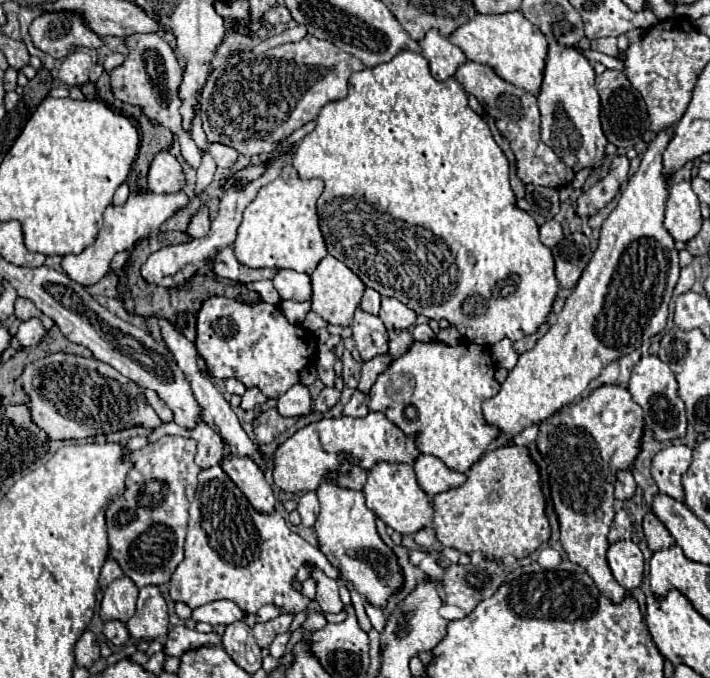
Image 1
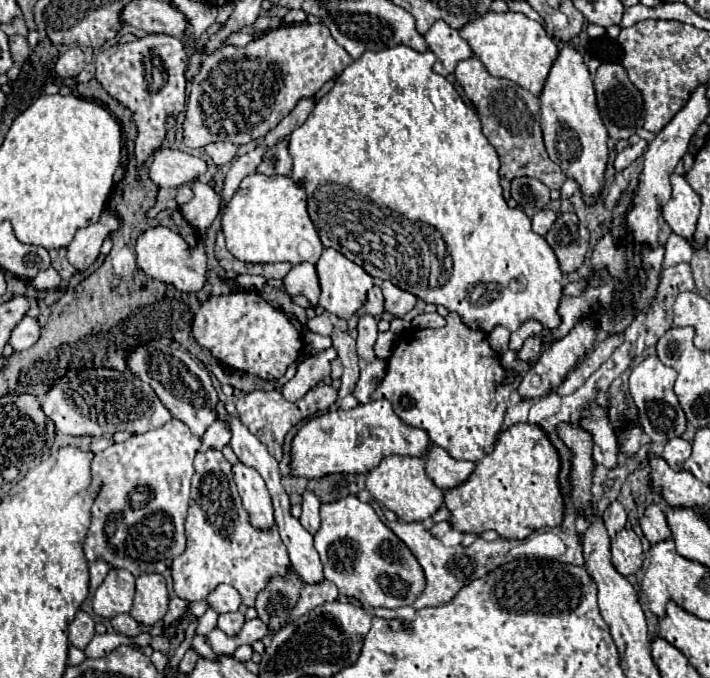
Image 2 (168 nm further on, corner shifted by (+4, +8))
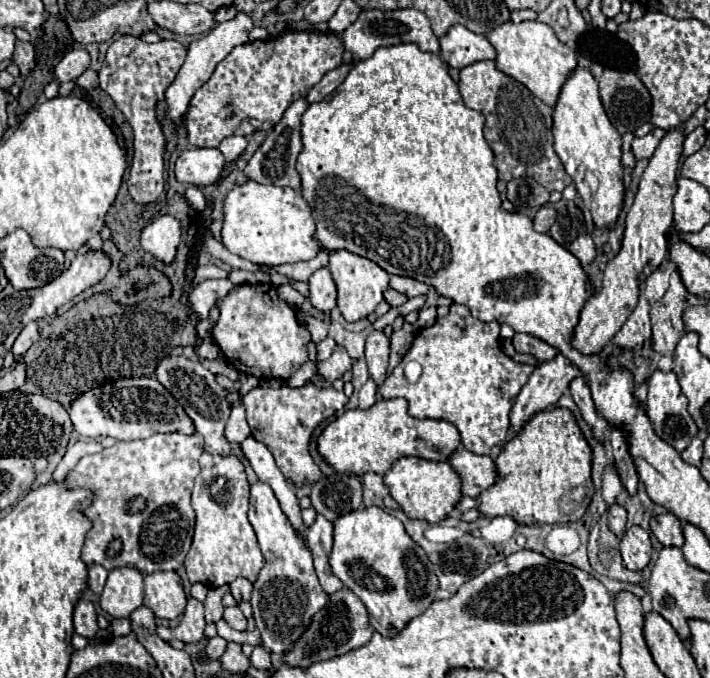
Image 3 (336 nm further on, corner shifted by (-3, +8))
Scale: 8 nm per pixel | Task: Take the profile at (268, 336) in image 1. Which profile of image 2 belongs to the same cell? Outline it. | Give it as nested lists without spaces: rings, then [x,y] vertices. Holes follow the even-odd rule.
[[[239,291],[217,297],[211,295],[195,315],[193,337],[223,365],[249,375],[257,375],[265,381],[275,381],[285,375],[287,367],[297,361],[303,347],[301,333],[285,317],[285,313],[271,307],[255,291]]]

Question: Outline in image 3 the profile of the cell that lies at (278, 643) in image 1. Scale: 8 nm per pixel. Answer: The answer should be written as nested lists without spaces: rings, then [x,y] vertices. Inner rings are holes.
[[[318,515],[314,525],[306,533],[306,545],[314,555],[314,567],[324,591],[330,595],[342,589],[344,585],[340,583],[340,579],[336,579],[336,575],[332,575],[332,569],[328,565],[328,555],[332,551],[332,523]]]

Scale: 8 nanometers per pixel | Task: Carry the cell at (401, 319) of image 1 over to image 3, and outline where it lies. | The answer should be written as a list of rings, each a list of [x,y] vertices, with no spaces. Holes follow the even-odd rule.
[[[392,275],[390,277],[390,287],[408,295],[408,297],[416,297],[416,295],[424,295],[428,293],[428,285],[426,283],[420,283],[416,279],[408,279],[408,277],[400,277],[400,275]]]

